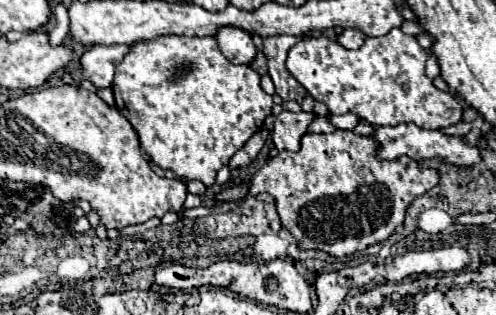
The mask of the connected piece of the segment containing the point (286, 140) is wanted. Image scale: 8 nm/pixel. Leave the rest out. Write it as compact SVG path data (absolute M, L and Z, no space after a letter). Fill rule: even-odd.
M280 112L272 128L272 140L278 150L292 150L300 148L300 138L306 134L308 124L316 118L312 112Z

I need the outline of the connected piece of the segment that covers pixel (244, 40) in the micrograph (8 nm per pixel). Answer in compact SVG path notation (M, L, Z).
M220 28L216 34L220 52L232 62L232 64L250 64L256 56L256 46L252 42L252 36L240 28Z

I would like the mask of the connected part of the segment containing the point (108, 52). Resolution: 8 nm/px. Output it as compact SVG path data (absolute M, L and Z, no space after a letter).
M98 44L92 46L80 58L84 78L94 82L98 88L112 86L114 70L124 60L128 50L130 50L130 46L116 46L116 44L112 44L112 46L98 46Z

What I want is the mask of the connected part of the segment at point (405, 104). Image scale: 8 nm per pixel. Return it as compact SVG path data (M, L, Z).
M392 28L384 36L366 38L364 46L358 50L348 50L328 36L318 36L318 38L308 36L296 42L296 46L292 46L292 50L288 52L286 68L314 100L320 100L328 106L330 114L354 112L372 126L396 126L402 122L406 124L414 122L420 128L438 130L444 126L458 124L462 120L462 104L456 100L456 96L438 90L432 84L432 80L424 74L424 64L428 56L430 52L424 50L414 36L404 34L400 28Z

